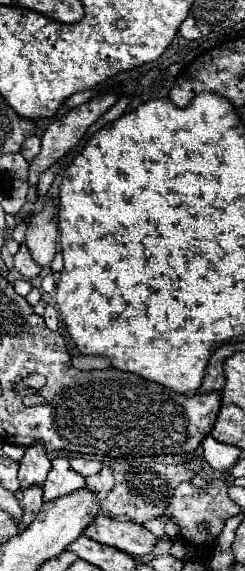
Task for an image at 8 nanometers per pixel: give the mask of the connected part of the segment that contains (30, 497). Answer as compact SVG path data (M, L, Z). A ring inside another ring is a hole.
M29 487L27 493L21 493L21 503L23 503L23 525L31 525L31 521L35 521L41 505L43 505L43 497L41 497L41 489L39 487Z

